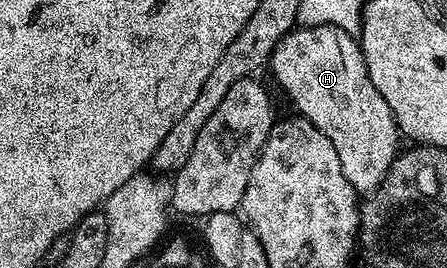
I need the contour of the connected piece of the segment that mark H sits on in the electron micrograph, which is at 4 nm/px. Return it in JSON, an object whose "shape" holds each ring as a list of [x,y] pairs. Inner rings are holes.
{"shape":[[[300,26],[292,29],[274,48],[270,59],[271,70],[273,80],[292,101],[296,109],[293,111],[299,117],[310,120],[310,124],[314,124],[314,128],[318,128],[318,132],[334,144],[334,152],[338,152],[338,160],[342,160],[342,172],[346,172],[346,180],[350,180],[352,187],[357,192],[375,190],[398,156],[396,145],[402,142],[402,138],[390,112],[390,104],[382,100],[378,88],[374,88],[370,80],[359,41],[349,31],[337,26]]]}

